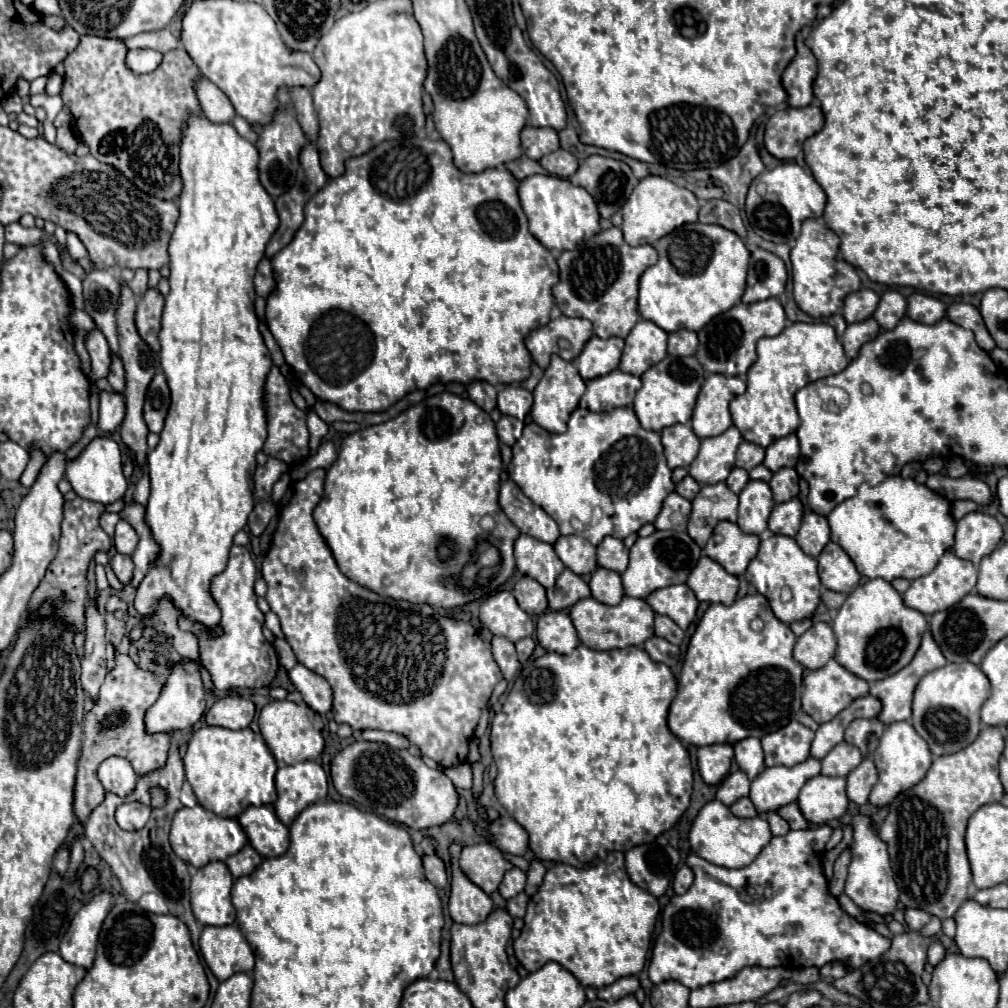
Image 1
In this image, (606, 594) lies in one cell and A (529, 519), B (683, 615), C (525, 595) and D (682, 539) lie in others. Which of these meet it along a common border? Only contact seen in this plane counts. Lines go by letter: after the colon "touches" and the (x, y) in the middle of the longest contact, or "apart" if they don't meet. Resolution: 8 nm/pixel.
A: apart
B: apart
C: apart
D: touches (622, 584)

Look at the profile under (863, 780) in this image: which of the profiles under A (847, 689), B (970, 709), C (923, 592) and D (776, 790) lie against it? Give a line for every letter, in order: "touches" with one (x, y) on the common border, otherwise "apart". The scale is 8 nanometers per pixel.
A: apart
B: apart
C: apart
D: apart

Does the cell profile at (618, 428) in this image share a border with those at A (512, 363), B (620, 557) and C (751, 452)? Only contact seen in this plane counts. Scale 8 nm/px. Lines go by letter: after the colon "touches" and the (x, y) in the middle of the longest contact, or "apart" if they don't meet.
A: apart
B: touches (610, 535)
C: apart

